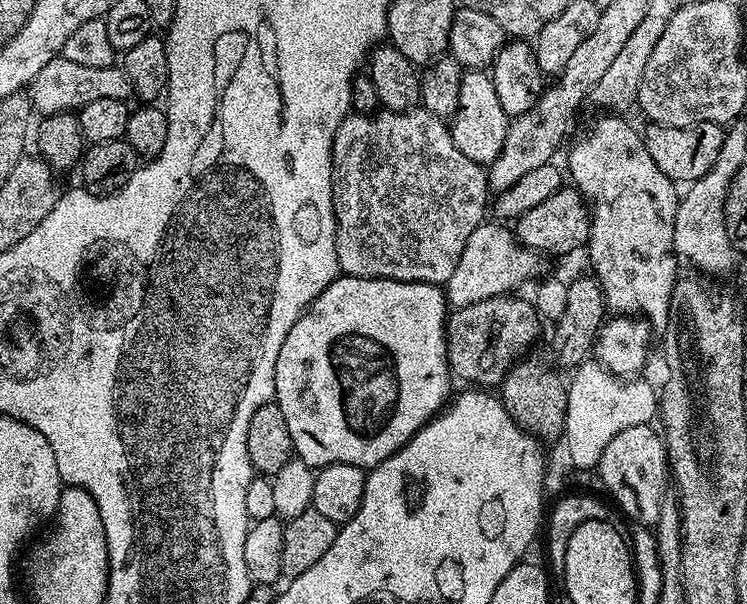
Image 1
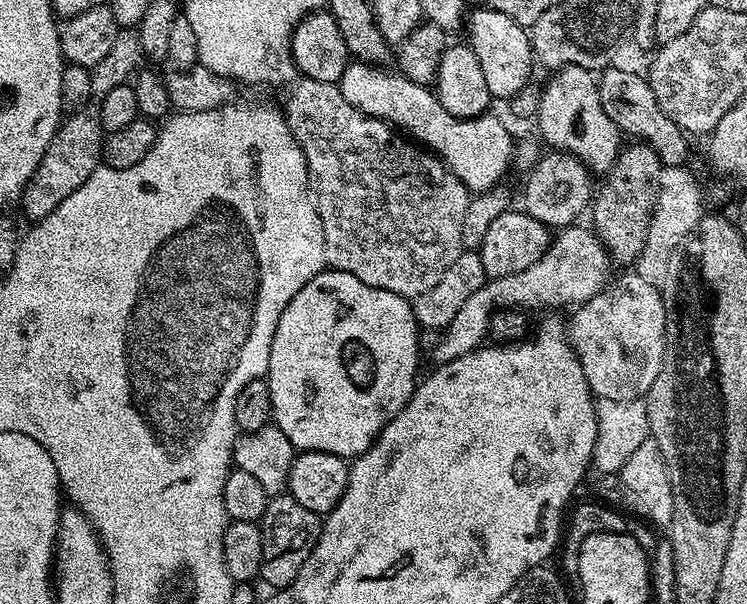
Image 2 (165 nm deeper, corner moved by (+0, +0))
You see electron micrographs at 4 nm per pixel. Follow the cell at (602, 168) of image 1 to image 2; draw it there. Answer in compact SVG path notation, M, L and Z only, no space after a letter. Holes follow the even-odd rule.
M578 66L553 71L549 76L552 77L543 85L540 109L534 119L536 124L540 123L539 139L544 139L549 149L578 157L593 173L606 174L620 153L622 133L606 118L606 110L602 110L597 77L589 69Z

